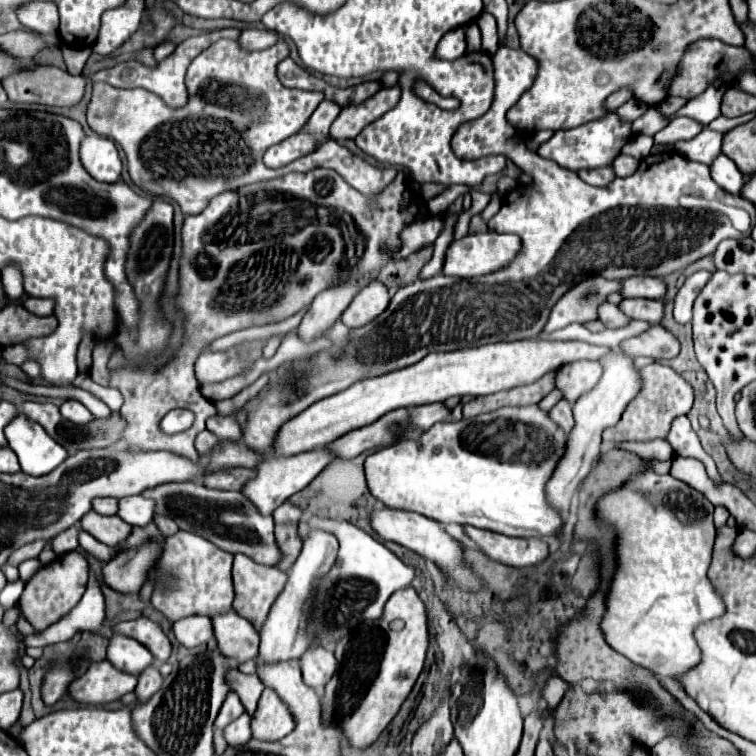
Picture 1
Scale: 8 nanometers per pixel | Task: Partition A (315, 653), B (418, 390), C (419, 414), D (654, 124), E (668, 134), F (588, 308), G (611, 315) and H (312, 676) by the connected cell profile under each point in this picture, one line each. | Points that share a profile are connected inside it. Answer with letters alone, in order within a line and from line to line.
A H
B
C
D
E
F
G

